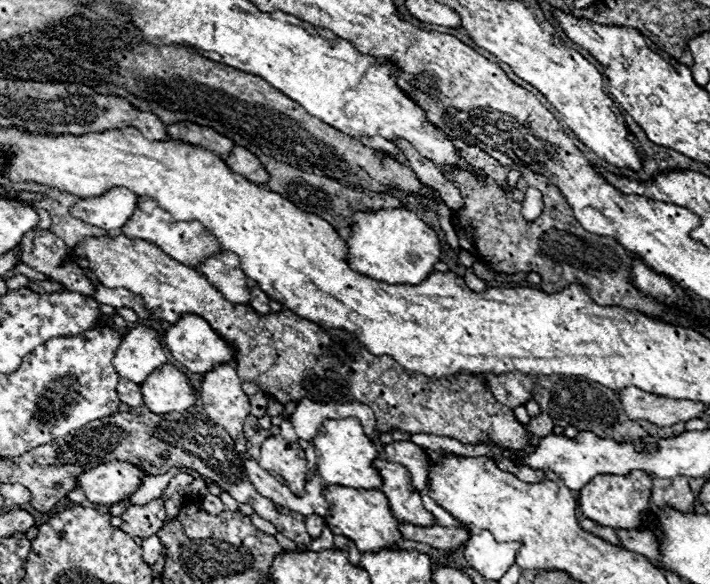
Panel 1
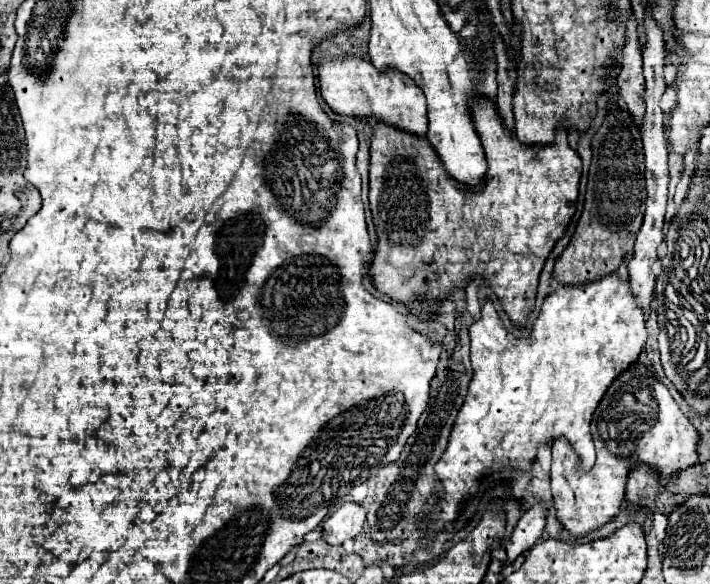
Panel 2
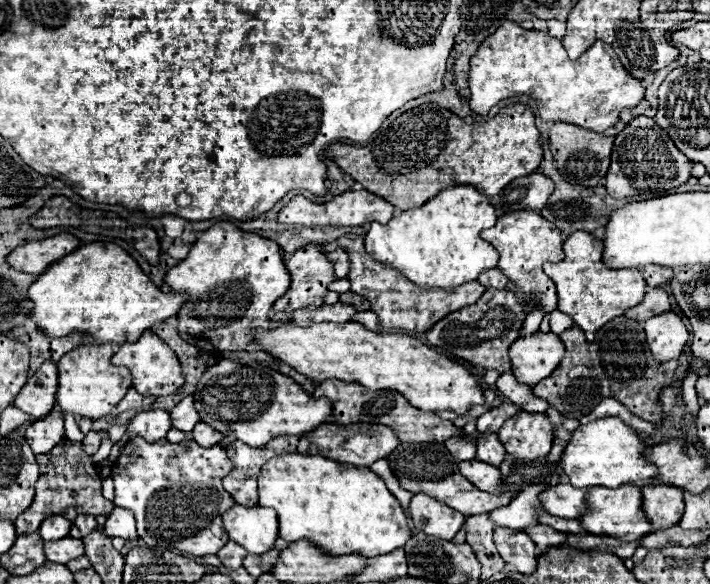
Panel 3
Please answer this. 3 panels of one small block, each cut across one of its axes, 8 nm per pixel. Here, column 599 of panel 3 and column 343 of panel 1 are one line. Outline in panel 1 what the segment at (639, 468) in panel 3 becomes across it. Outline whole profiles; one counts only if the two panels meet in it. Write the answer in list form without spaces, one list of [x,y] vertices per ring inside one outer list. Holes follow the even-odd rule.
[[[356,418],[326,420],[314,436],[314,446],[318,458],[316,468],[326,484],[346,488],[366,488],[366,490],[382,486],[380,474],[376,474],[376,468],[372,466],[372,462],[378,458],[376,444],[364,434],[364,428]]]

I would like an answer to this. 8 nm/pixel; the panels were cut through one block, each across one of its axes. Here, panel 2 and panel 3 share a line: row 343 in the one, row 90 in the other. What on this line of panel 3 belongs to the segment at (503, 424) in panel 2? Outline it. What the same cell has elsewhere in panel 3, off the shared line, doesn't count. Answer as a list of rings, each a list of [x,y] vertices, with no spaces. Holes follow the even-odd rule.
[[[506,20],[490,34],[470,58],[470,108],[476,114],[488,110],[514,94],[528,94],[538,102],[544,122],[570,122],[594,132],[604,132],[620,120],[624,108],[634,108],[644,100],[642,82],[632,78],[614,50],[596,40],[578,60],[568,60],[562,42],[542,30],[526,30]]]

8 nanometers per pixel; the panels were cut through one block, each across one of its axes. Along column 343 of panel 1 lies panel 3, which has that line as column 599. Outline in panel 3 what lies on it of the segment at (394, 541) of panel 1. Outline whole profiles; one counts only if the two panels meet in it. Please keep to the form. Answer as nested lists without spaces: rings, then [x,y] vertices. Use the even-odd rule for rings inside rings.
[[[595,486],[588,491],[588,502],[590,510],[580,518],[580,522],[594,536],[612,536],[624,542],[636,542],[652,532],[652,524],[642,510],[642,490],[638,486],[618,486],[616,490]]]

